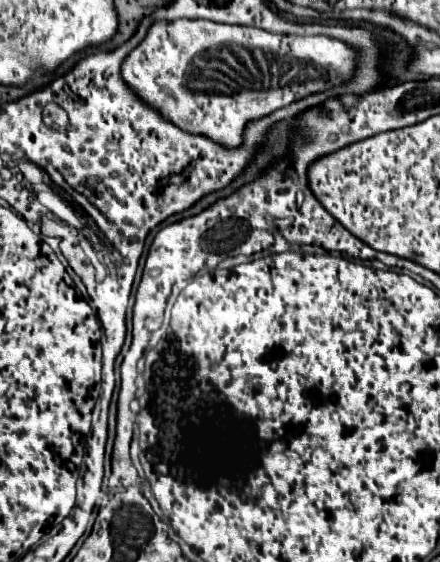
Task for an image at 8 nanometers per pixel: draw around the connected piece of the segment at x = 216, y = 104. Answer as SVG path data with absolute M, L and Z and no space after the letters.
M178 19L158 21L150 27L146 39L126 57L122 77L138 97L160 109L160 113L180 129L236 147L242 143L242 129L250 119L264 117L294 99L344 83L352 73L352 59L352 47L322 35L276 35L244 25L224 25L206 19Z

